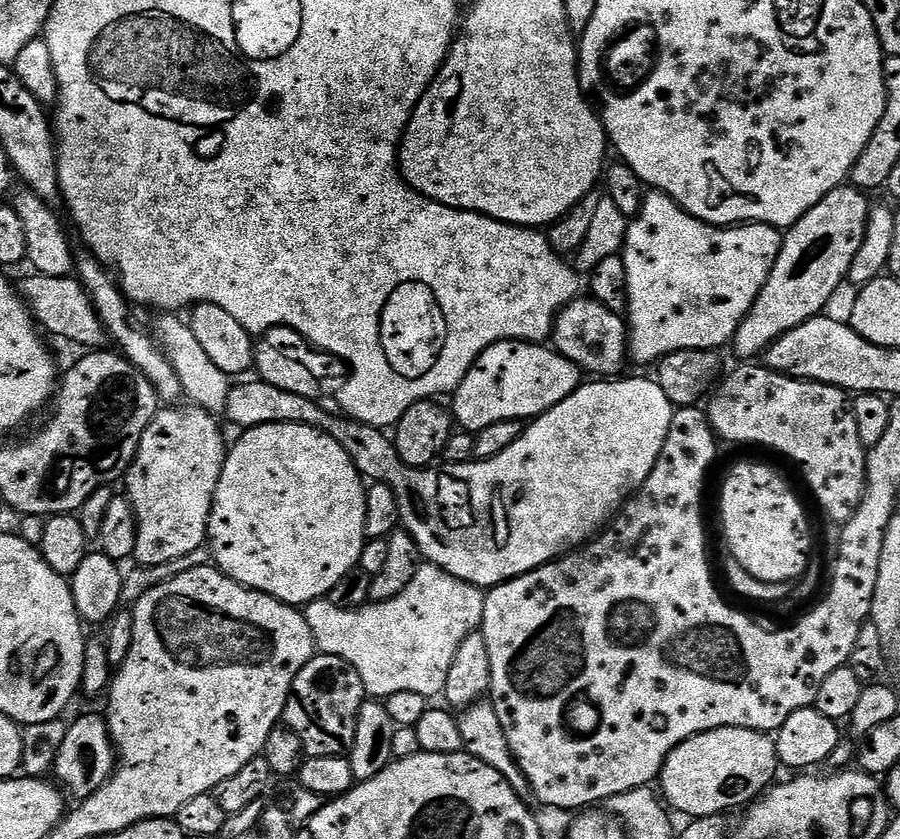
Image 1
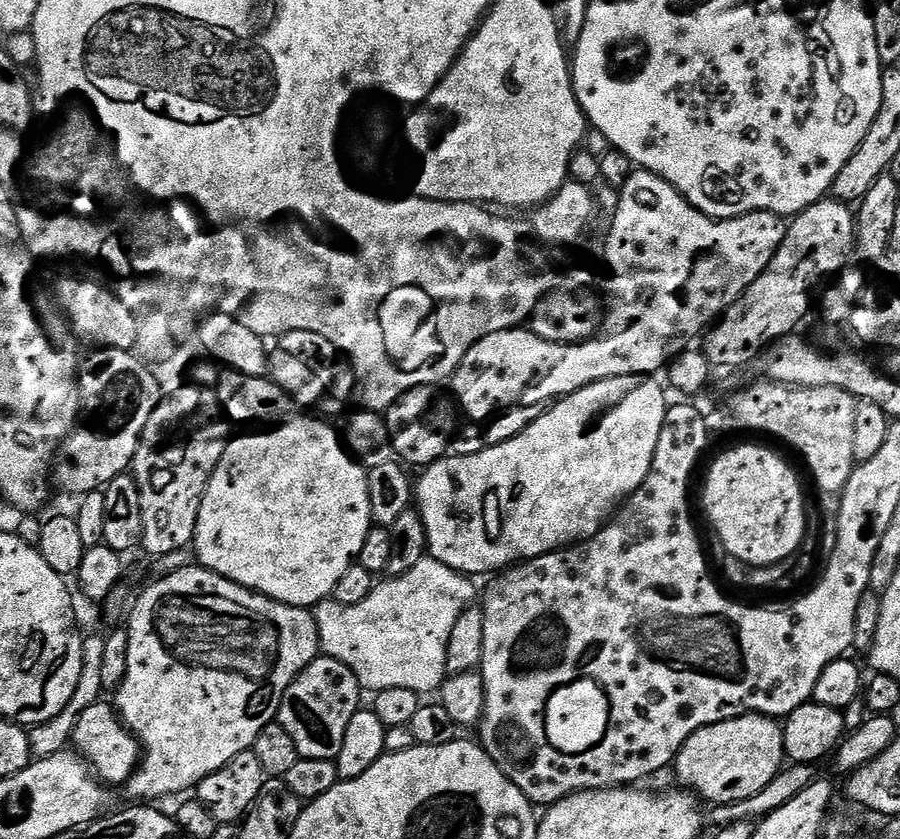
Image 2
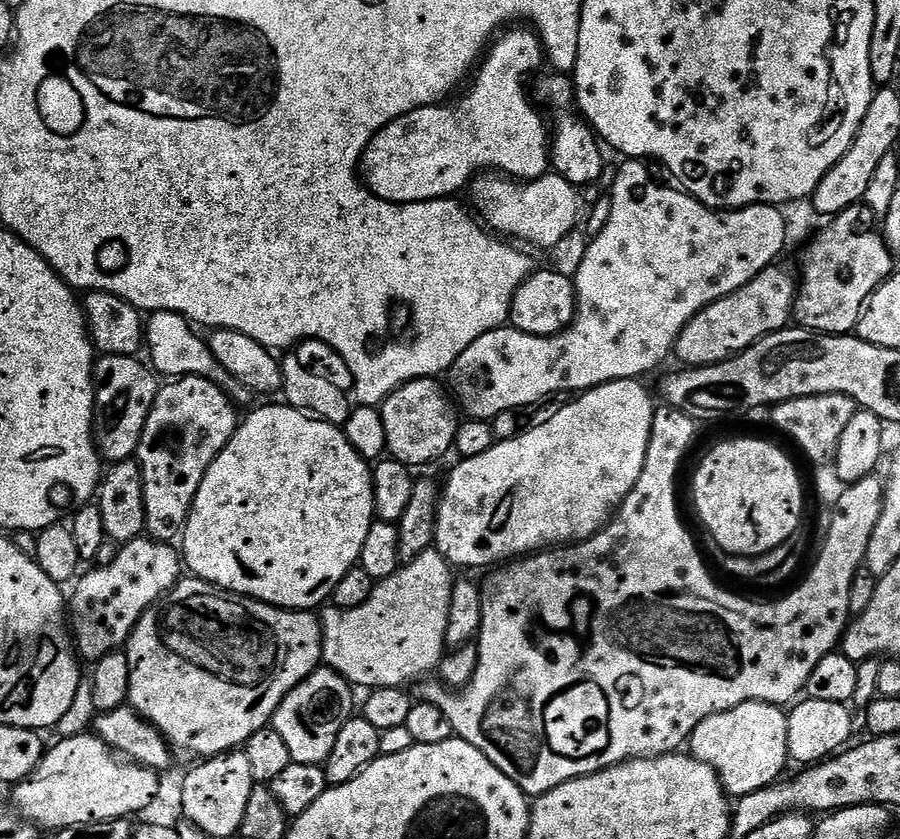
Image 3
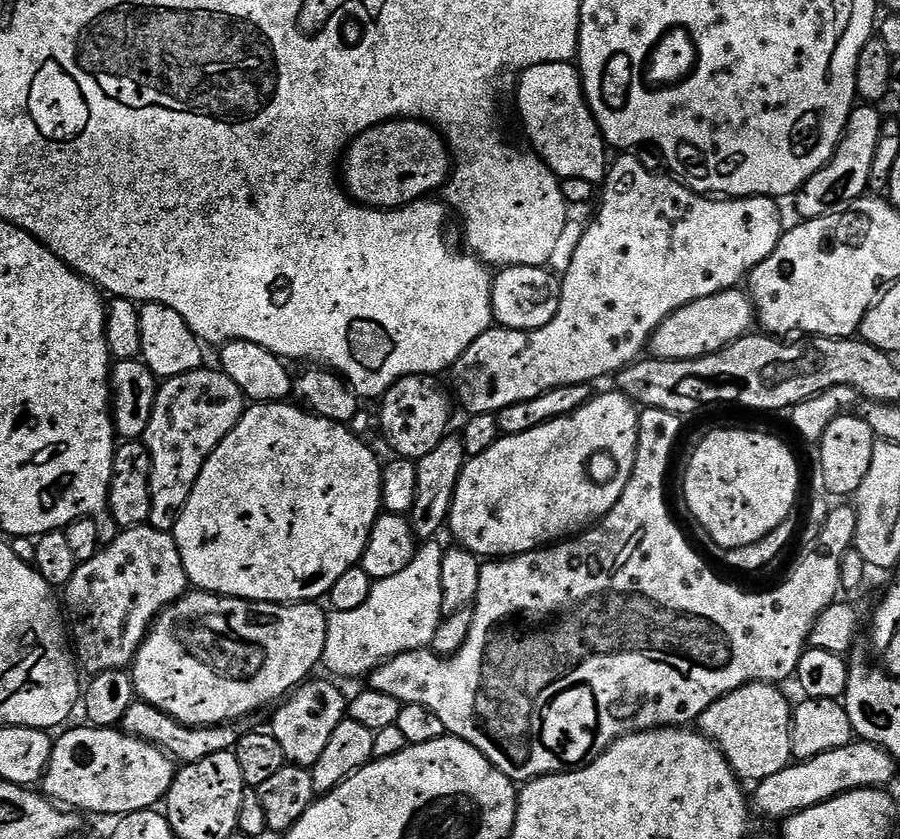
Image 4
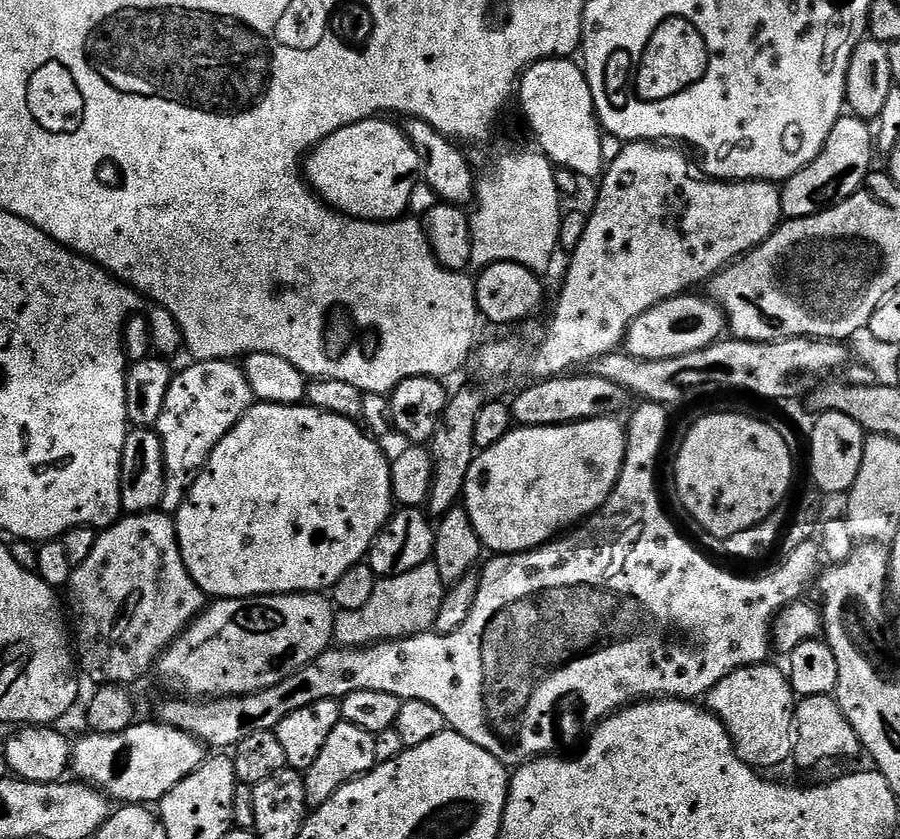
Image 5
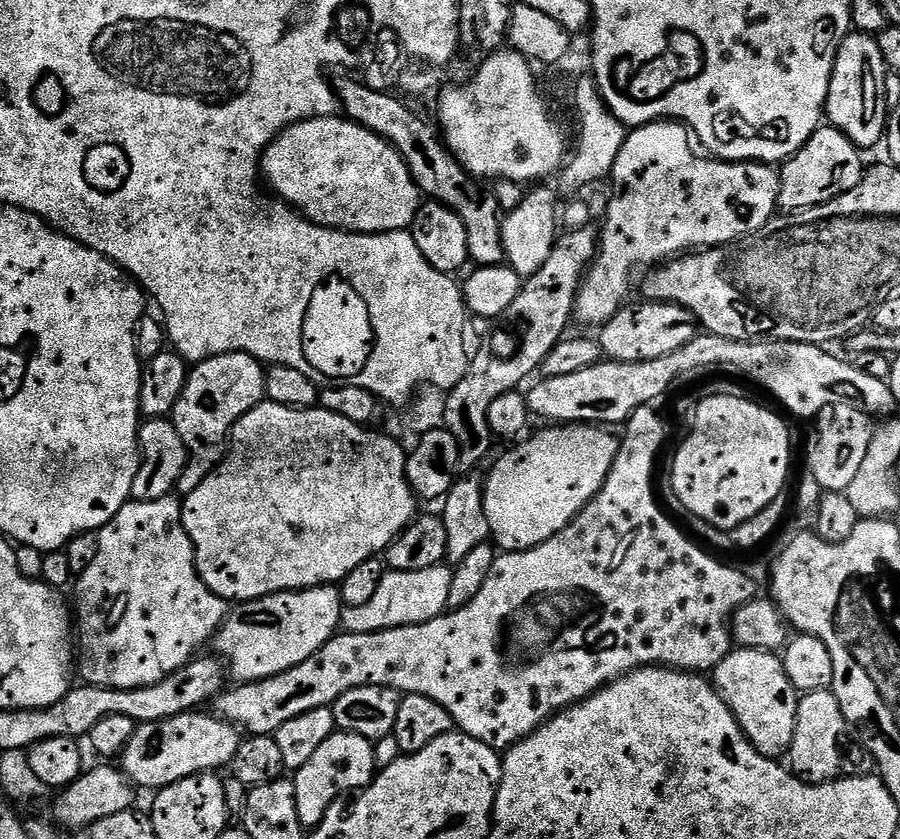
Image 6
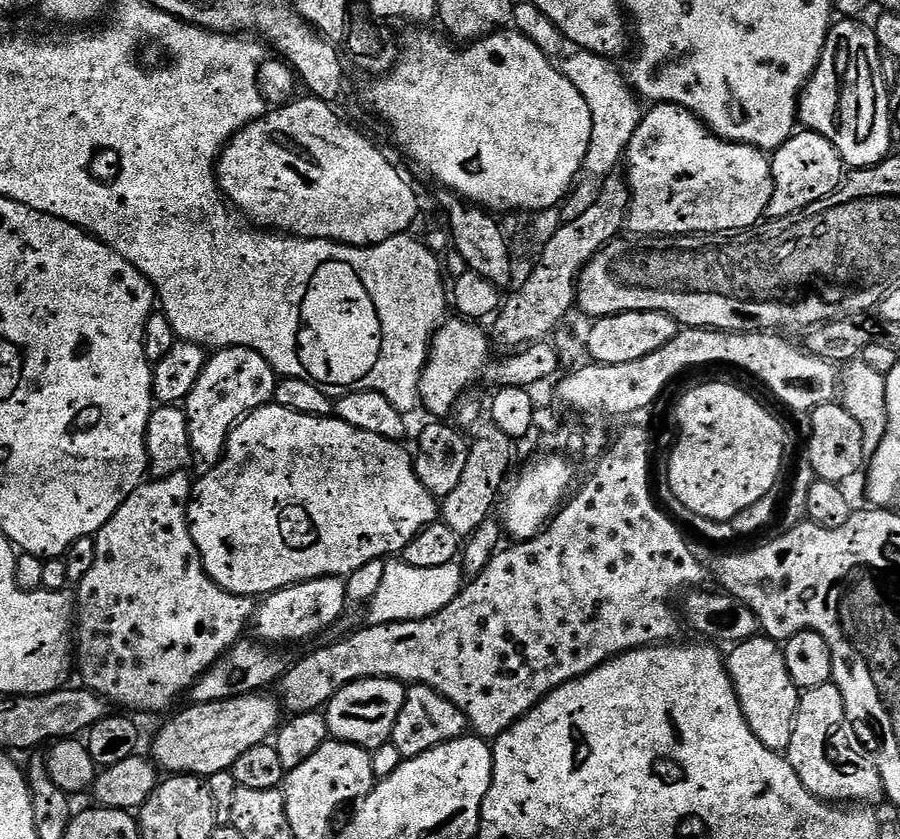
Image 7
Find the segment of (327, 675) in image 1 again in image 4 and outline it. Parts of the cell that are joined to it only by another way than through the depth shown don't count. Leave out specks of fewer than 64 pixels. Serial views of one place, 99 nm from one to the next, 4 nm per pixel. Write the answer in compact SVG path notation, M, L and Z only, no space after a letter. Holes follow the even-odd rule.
M316 679L301 684L280 704L275 709L277 712L273 714L270 725L272 736L278 738L278 746L282 746L282 754L286 754L288 763L296 764L299 768L311 769L312 764L318 762L334 730L338 730L348 715L349 697L340 693L338 685L331 684L336 682Z

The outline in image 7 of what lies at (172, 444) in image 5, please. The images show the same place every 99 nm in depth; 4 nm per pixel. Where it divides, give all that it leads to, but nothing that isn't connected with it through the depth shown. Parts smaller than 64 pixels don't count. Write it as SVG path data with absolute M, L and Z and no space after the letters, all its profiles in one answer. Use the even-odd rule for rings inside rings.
M222 348L209 355L202 374L198 378L198 382L194 382L194 390L190 390L186 401L190 442L192 443L194 468L196 464L197 473L208 472L220 461L220 457L224 455L224 449L228 446L229 434L245 416L249 416L251 412L264 407L265 404L273 403L277 383L278 377L270 366L270 362L266 362L266 358L262 358L262 354L258 354L254 350L249 348Z

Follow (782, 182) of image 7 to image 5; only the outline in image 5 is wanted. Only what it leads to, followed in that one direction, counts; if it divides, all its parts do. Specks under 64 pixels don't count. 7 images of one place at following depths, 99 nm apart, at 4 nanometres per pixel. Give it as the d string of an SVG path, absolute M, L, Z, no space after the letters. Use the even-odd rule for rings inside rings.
M851 114L841 115L840 120L834 122L834 130L830 130L830 138L826 138L818 158L798 170L798 174L789 180L783 181L780 188L781 213L789 220L806 218L824 212L835 204L841 204L855 192L861 191L874 168L872 152L874 153L874 132L869 121Z

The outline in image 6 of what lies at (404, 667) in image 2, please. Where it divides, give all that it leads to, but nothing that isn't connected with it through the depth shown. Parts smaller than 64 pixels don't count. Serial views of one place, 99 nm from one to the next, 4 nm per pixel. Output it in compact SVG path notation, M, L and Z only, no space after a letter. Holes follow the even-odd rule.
M444 564L434 566L430 570L385 571L374 598L370 598L370 602L366 602L366 606L343 609L343 631L366 634L367 632L385 632L391 628L430 622L448 608L452 573L453 569Z

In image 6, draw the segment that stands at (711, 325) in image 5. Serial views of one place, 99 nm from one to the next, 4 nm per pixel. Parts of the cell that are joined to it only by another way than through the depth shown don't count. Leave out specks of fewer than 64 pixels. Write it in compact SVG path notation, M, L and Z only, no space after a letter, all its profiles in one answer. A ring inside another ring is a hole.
M639 302L621 308L620 313L605 323L598 333L598 339L608 360L619 360L621 364L646 362L674 354L698 335L694 314L677 304Z

